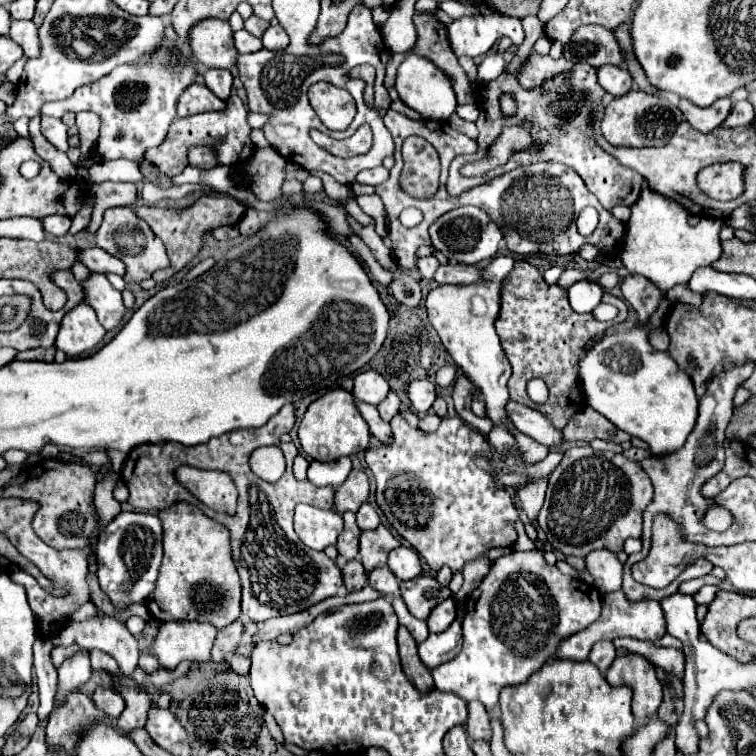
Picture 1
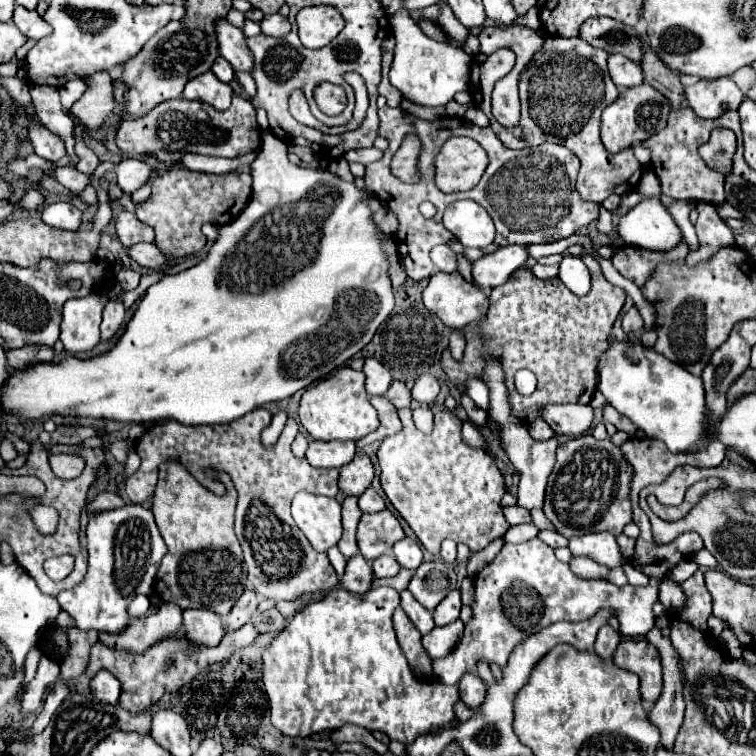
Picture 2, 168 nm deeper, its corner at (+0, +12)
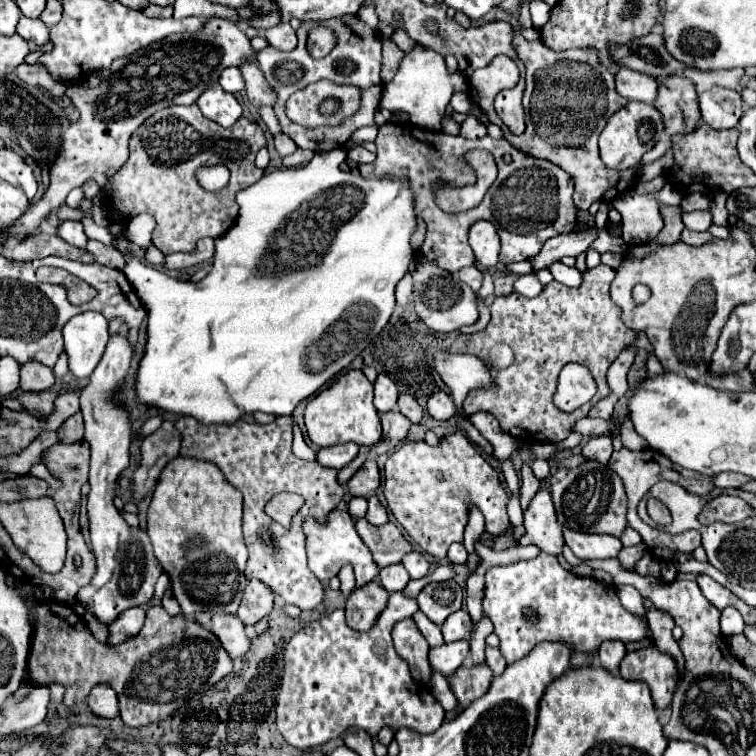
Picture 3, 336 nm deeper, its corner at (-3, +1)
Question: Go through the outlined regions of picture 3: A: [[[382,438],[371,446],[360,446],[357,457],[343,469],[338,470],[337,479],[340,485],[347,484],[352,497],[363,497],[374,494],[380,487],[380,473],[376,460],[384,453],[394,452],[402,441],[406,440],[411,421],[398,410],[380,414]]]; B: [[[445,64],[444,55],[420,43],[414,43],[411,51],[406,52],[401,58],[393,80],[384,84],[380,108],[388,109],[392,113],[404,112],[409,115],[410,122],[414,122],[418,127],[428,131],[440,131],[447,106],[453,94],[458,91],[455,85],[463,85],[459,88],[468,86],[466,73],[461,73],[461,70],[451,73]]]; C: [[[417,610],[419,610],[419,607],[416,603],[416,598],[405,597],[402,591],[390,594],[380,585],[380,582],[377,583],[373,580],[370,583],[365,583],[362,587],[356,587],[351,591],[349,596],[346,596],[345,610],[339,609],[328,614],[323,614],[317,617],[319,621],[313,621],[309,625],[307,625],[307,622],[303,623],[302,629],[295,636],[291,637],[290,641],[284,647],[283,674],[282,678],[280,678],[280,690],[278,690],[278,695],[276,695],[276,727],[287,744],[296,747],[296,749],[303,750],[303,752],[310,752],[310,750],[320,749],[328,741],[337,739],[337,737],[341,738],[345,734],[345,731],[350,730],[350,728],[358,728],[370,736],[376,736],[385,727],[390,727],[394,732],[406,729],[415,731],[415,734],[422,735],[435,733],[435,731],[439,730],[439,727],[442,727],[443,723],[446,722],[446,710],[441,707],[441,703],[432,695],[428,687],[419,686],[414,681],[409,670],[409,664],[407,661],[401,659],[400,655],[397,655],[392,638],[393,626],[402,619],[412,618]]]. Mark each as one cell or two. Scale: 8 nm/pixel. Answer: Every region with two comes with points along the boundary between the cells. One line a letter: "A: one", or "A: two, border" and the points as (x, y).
A: two, border (375, 460), (367, 459), (348, 479), (347, 483)
B: one
C: two, border (390, 594), (373, 624), (366, 630), (361, 631), (350, 626), (345, 621), (345, 610)

